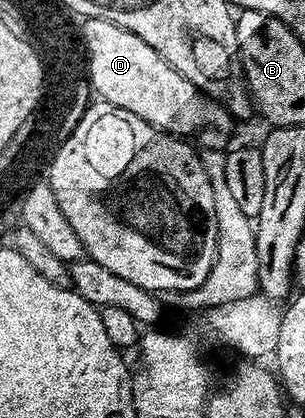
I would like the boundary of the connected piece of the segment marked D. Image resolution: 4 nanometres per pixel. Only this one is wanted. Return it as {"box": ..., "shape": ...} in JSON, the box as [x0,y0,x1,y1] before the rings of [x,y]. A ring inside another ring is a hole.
{"box":[79,17,231,135],"shape":[[[98,17],[88,18],[82,25],[85,26],[79,37],[87,54],[91,89],[100,100],[123,107],[123,111],[139,115],[139,119],[170,135],[189,135],[185,133],[197,133],[205,128],[225,129],[231,124],[224,105],[218,105],[183,79],[183,75],[179,75],[179,71],[168,65],[154,49],[147,47],[139,35]]]}

